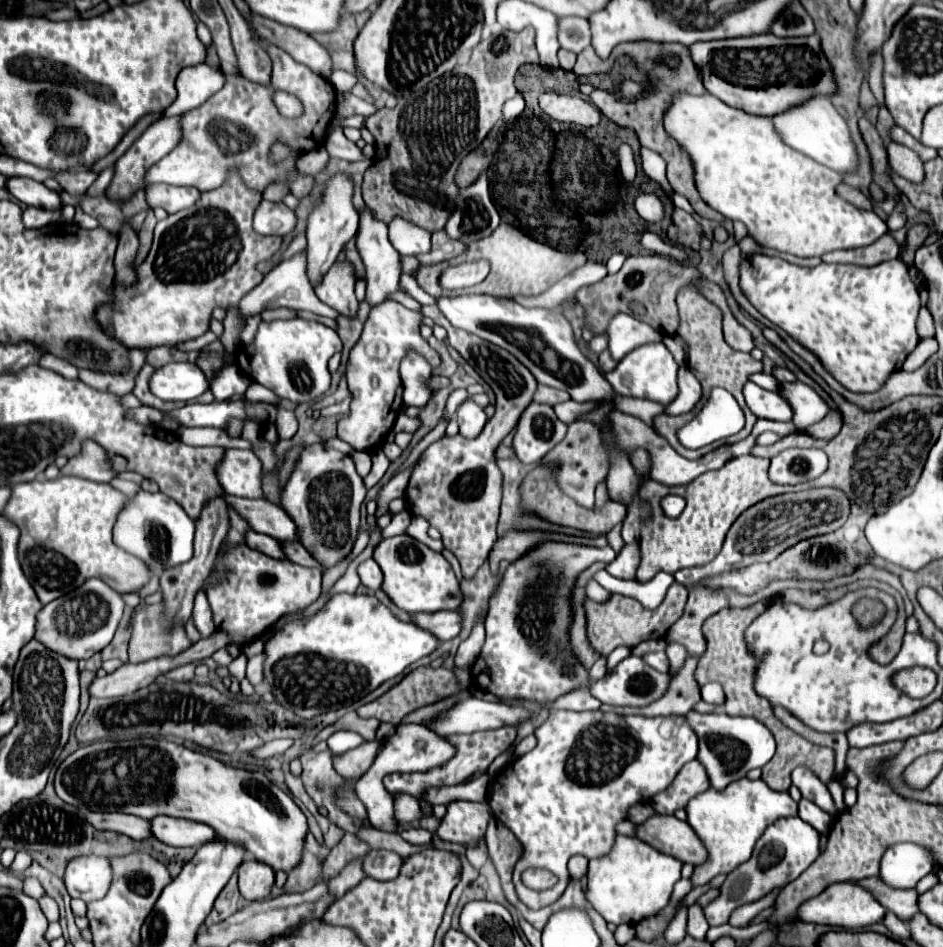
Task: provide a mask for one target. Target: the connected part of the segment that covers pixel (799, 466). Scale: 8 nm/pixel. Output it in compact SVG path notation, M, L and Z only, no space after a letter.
M790 448L776 454L770 462L770 480L776 484L800 484L818 478L828 466L822 450Z

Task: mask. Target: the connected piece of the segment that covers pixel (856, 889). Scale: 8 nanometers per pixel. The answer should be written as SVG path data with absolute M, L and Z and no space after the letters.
M854 882L832 884L822 894L806 900L798 908L798 916L804 922L836 926L836 928L844 928L844 930L860 930L860 928L872 926L876 922L882 922L884 914L886 914L886 908L872 896L872 892L866 890L866 888L862 888L860 884L854 884Z

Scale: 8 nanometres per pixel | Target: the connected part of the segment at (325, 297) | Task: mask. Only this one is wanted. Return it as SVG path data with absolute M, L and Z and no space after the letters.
M350 260L334 262L330 270L314 286L318 298L338 310L342 316L356 316L358 300L354 296L356 286L356 268Z

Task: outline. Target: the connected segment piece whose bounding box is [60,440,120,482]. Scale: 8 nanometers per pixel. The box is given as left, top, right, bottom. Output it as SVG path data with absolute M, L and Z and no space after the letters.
M84 440L82 452L78 456L72 456L60 472L94 482L112 482L120 474L114 470L108 452L94 440Z

